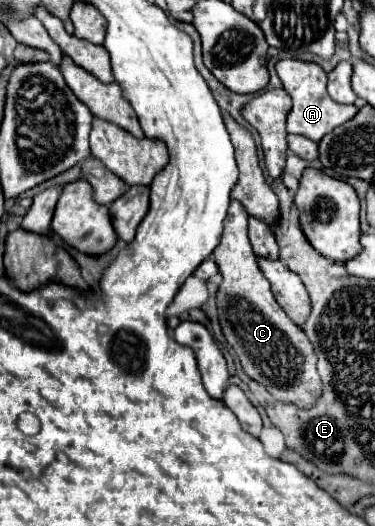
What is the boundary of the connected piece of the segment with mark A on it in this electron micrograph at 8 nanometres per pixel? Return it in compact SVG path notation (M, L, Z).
M282 59L276 63L276 73L282 81L284 91L288 91L288 95L292 97L292 111L288 113L288 123L286 123L288 133L298 133L312 141L320 141L332 129L340 127L358 113L356 105L340 105L332 101L332 97L328 97L326 73L318 63L300 59Z

